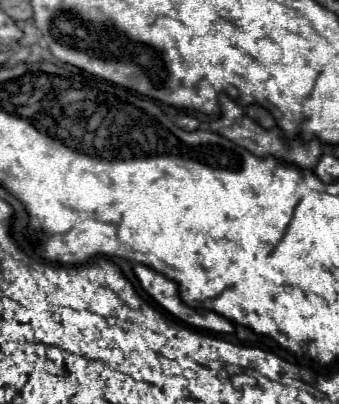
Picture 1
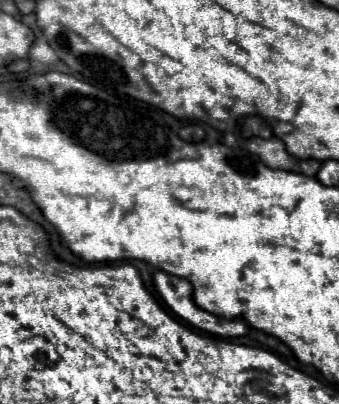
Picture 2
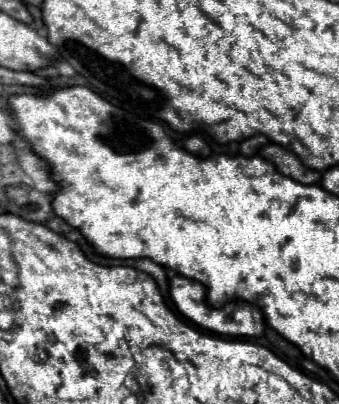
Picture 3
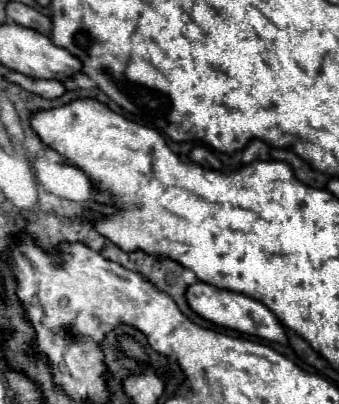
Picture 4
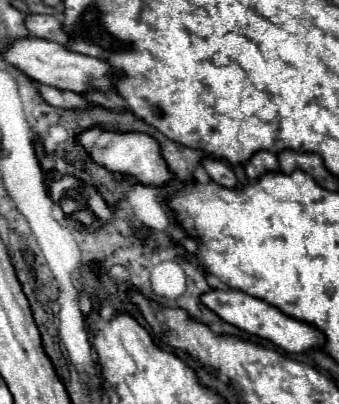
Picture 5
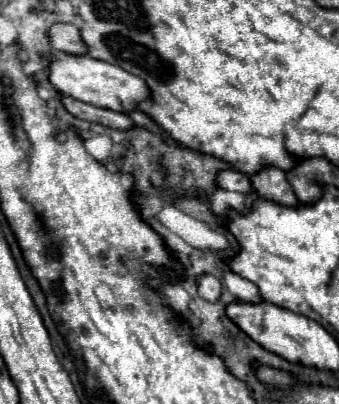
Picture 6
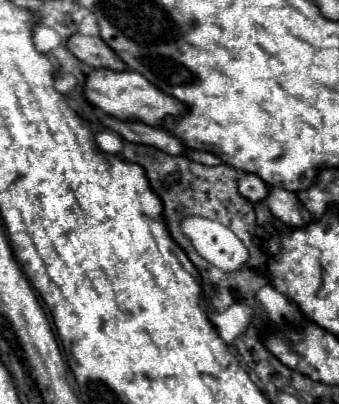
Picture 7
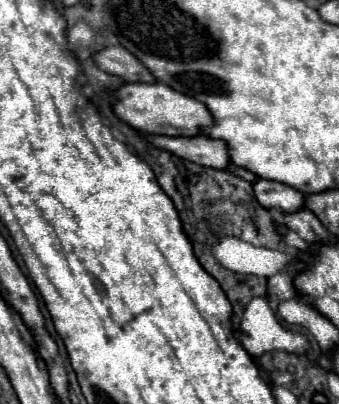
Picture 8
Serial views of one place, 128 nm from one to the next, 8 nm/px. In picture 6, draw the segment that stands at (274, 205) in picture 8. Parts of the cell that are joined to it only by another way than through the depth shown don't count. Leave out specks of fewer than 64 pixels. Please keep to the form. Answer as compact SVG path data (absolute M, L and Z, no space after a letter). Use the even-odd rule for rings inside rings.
M224 170L224 172L220 172L218 184L224 190L234 190L234 192L240 192L240 194L250 194L250 190L252 190L250 176L242 174L238 170Z

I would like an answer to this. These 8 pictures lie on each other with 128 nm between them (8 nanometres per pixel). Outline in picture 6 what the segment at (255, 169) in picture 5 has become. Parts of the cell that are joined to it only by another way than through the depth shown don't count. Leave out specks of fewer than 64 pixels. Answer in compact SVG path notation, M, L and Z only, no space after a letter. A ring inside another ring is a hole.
M264 168L258 174L252 176L252 186L258 192L260 198L276 202L280 206L288 206L288 208L296 208L298 198L292 192L292 186L286 180L286 174L278 168Z

